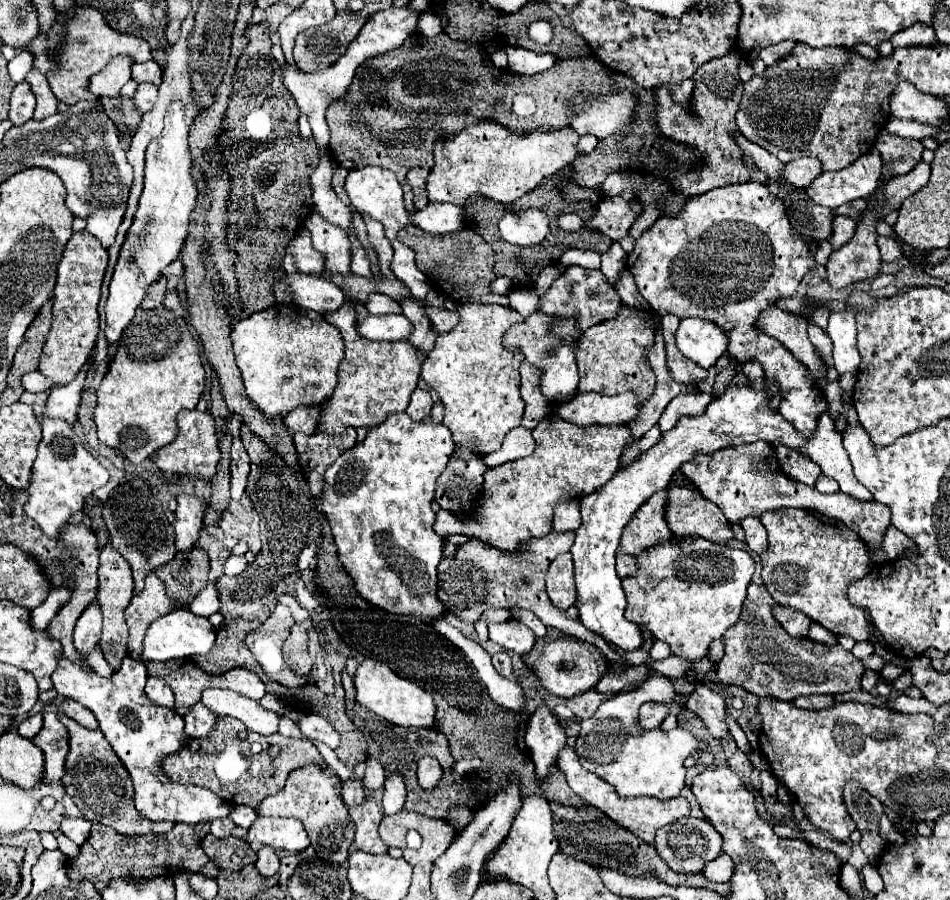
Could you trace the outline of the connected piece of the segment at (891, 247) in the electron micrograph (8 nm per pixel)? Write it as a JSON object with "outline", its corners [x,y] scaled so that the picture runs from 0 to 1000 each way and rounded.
{"outline":[[[926,262],[924,264],[924,276],[926,276],[926,284],[928,284],[931,291],[941,291],[941,289],[952,284],[949,273],[937,262]]]}

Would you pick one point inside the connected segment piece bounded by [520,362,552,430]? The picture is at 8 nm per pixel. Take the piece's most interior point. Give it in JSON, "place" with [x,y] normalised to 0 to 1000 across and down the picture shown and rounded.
{"place":[565,452]}

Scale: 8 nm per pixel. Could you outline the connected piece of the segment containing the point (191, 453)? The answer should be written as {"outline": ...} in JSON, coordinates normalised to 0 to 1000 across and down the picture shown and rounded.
{"outline":[[[189,456],[187,458],[187,484],[183,491],[166,500],[166,507],[162,509],[164,518],[179,531],[181,527],[198,527],[198,529],[211,529],[221,533],[227,524],[227,516],[232,511],[232,498],[229,498],[229,484],[225,464],[221,458],[211,456]]]}

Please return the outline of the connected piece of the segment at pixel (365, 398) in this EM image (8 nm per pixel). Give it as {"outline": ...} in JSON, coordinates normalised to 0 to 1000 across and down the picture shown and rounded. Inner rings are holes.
{"outline":[[[364,329],[358,344],[343,349],[343,356],[352,360],[362,376],[362,400],[358,404],[358,422],[349,442],[341,449],[335,476],[345,482],[360,482],[366,473],[392,476],[402,471],[411,460],[425,458],[442,419],[446,404],[444,389],[432,380],[389,380],[375,367],[375,333]]]}

